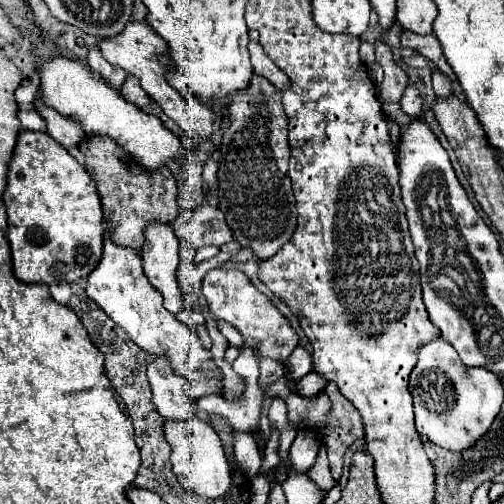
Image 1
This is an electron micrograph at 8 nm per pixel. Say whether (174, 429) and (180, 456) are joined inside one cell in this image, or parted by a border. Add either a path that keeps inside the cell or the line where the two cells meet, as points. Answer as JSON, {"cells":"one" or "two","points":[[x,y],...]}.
{"cells":"one","points":[[182,442]]}

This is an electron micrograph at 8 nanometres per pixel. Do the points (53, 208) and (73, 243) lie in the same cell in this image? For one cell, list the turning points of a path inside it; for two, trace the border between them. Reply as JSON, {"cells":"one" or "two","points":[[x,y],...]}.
{"cells":"one","points":[[64,236]]}

